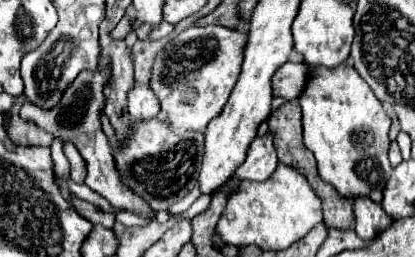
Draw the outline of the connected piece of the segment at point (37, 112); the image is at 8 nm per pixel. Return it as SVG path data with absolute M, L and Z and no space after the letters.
M110 66L104 68L96 68L96 70L84 70L78 74L78 78L74 82L68 84L68 88L64 90L60 104L52 106L52 108L40 108L34 106L30 102L24 102L20 116L34 120L42 130L50 132L54 138L62 140L62 142L72 142L82 158L88 164L88 176L86 176L86 184L96 190L100 196L104 196L114 208L122 208L128 212L138 214L144 220L154 220L156 212L148 206L146 200L142 200L142 196L138 196L136 192L132 192L120 178L118 168L116 168L116 160L112 154L112 146L106 138L106 134L102 132L102 124L100 124L100 114L102 108L106 104L106 96L104 96L104 88L110 82Z

